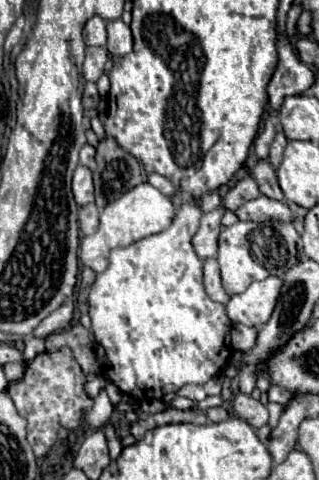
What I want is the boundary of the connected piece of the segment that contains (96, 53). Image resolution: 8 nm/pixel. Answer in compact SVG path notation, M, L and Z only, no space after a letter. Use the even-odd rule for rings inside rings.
M87 47L87 55L83 63L83 77L91 83L97 83L97 79L105 71L105 61L107 61L107 51L103 47Z

